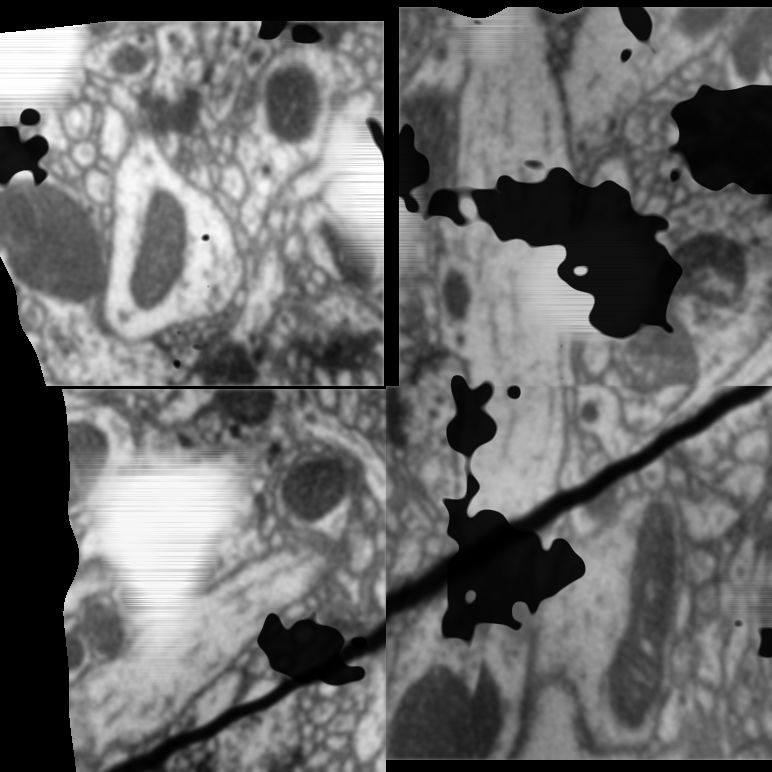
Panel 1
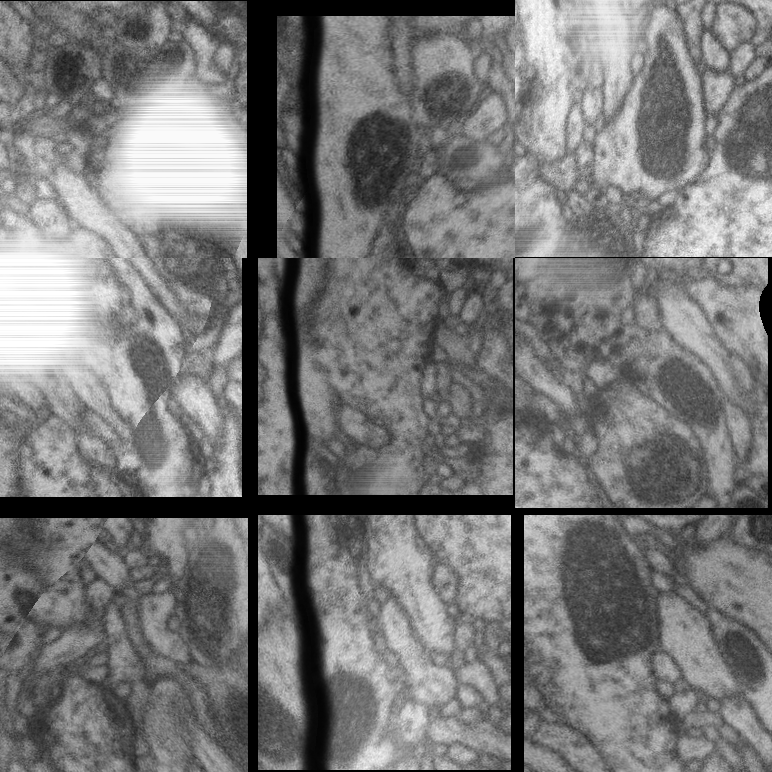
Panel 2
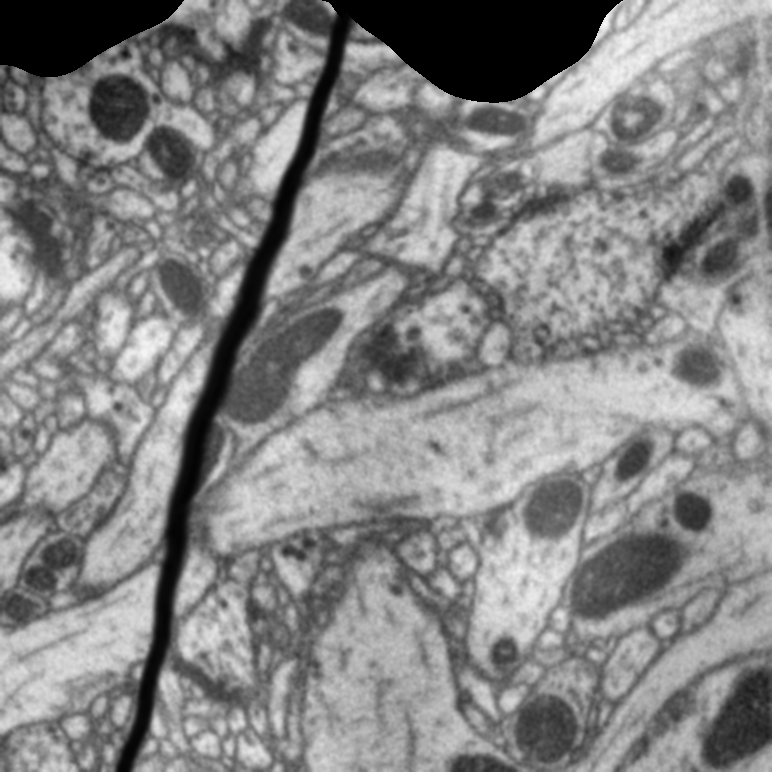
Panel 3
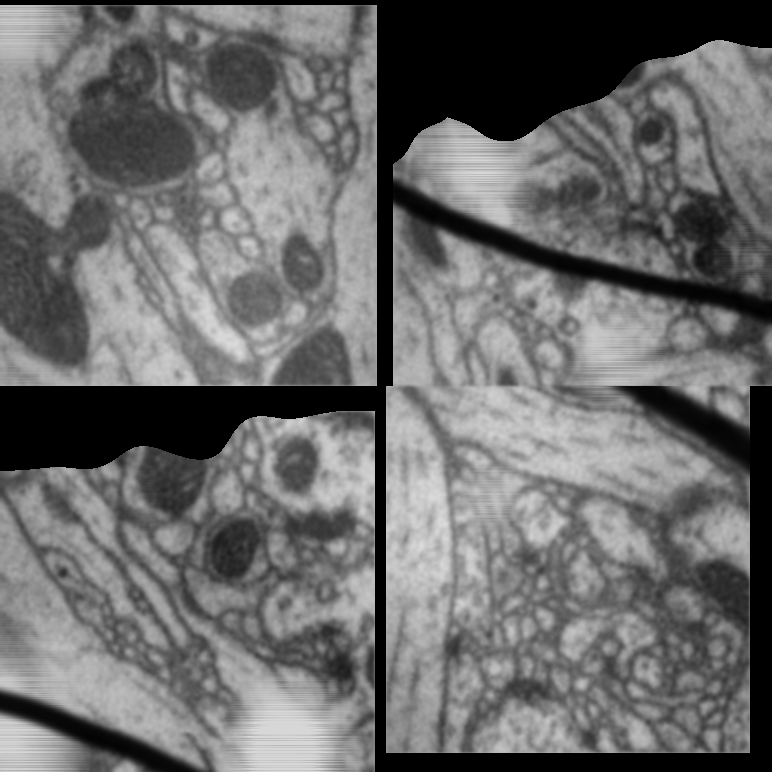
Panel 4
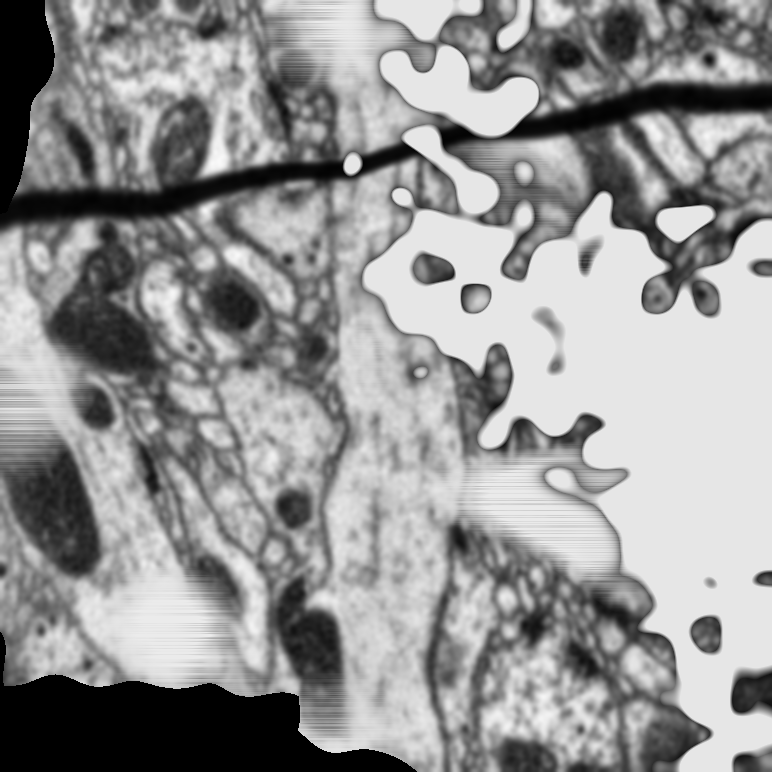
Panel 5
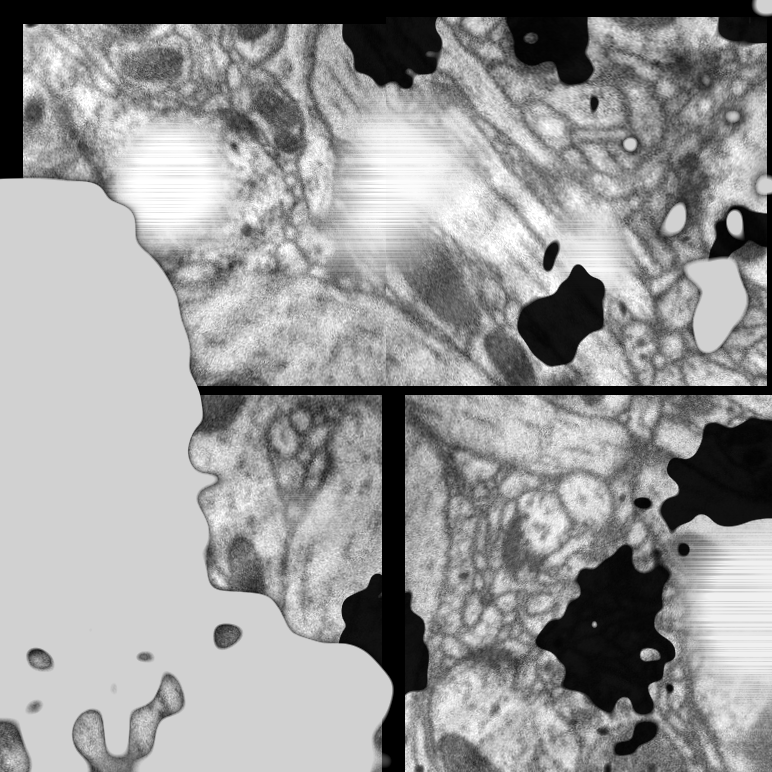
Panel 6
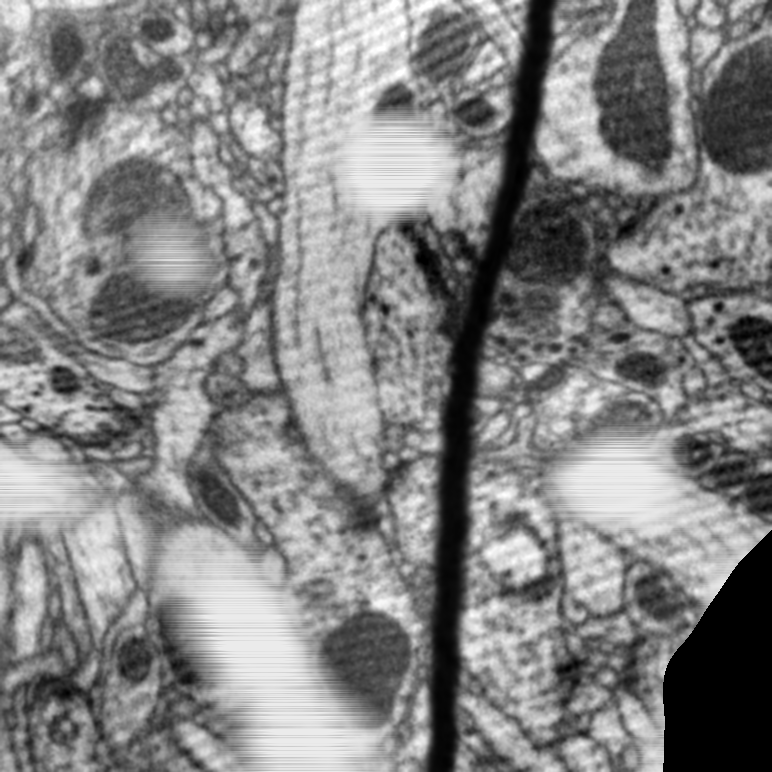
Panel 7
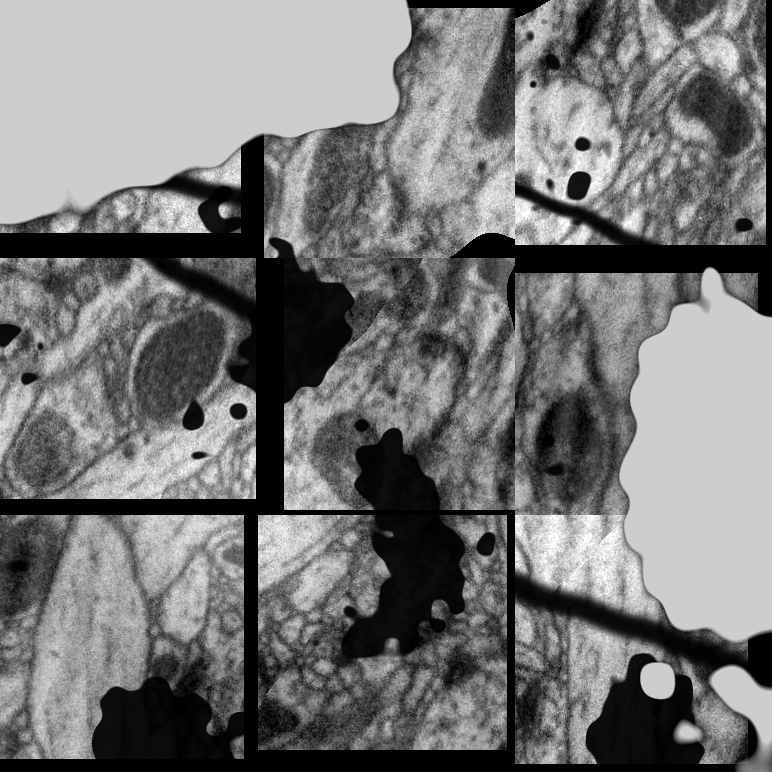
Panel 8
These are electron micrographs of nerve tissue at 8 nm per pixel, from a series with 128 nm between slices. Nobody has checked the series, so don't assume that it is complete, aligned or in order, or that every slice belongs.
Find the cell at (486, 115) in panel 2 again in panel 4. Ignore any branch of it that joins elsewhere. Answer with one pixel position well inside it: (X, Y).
(175, 538)

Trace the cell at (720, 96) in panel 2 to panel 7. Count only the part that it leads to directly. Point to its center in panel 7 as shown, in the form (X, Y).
(704, 43)

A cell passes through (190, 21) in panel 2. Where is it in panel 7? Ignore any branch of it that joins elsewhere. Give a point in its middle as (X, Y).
(203, 83)

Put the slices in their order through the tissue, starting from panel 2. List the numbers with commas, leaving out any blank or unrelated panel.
2, 7, 1, 8, 5, 4, 6, 3

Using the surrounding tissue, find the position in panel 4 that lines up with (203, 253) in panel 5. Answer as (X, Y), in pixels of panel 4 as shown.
(215, 35)

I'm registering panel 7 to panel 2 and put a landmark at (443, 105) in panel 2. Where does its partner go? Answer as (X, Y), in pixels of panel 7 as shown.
(442, 62)

